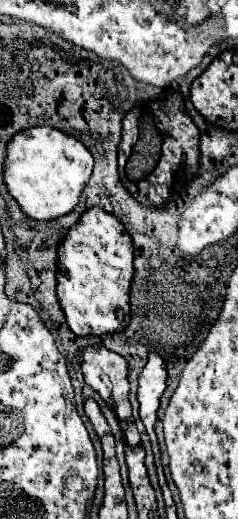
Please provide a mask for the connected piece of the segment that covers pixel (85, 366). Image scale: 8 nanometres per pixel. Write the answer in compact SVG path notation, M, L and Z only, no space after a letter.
M92 345L92 347L82 347L80 349L80 367L82 367L82 373L84 373L84 381L96 389L100 393L100 397L110 405L114 407L116 411L116 417L120 419L120 425L122 425L122 431L124 431L124 437L126 437L126 443L140 443L140 433L134 425L134 419L132 419L132 409L130 409L130 401L128 401L128 363L116 355L114 351L108 351L104 345Z

